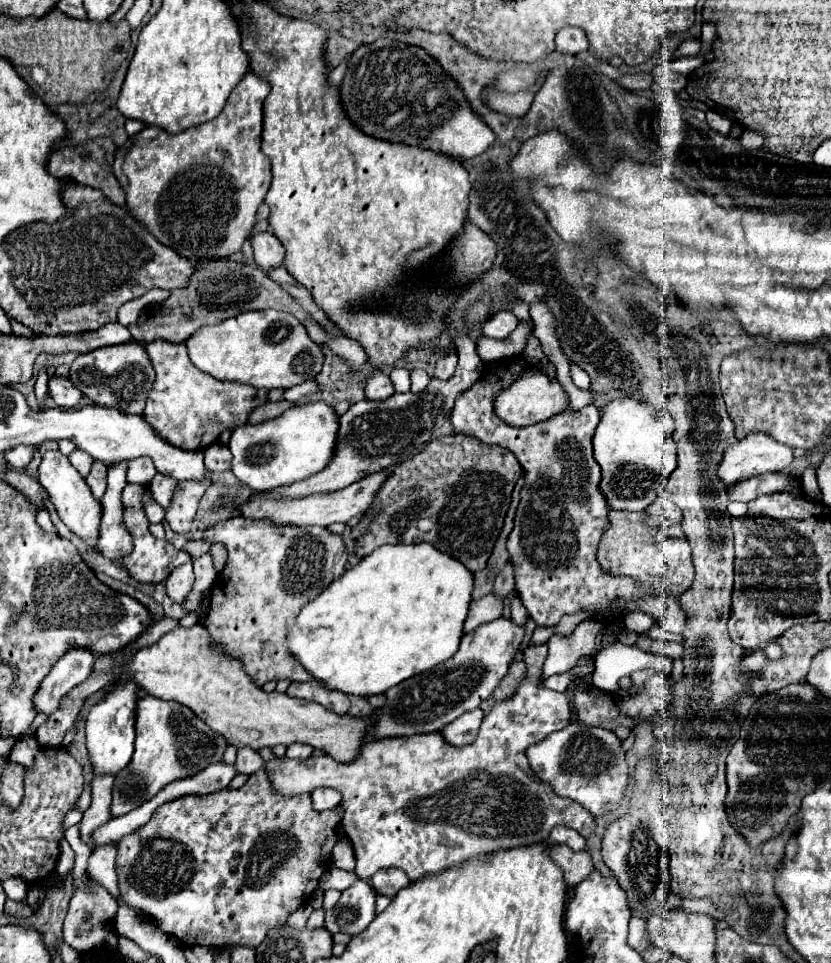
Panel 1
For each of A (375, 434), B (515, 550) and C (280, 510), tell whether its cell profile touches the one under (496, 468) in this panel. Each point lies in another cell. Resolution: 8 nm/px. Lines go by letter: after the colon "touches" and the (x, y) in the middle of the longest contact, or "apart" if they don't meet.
A: touches (401, 461)
B: touches (495, 444)
C: touches (379, 491)

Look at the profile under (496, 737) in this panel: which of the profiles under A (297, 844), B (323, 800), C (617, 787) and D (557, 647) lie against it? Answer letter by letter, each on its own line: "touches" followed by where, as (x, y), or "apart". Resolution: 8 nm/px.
A: touches (279, 791)
B: touches (330, 788)
C: touches (549, 783)
D: touches (544, 662)

